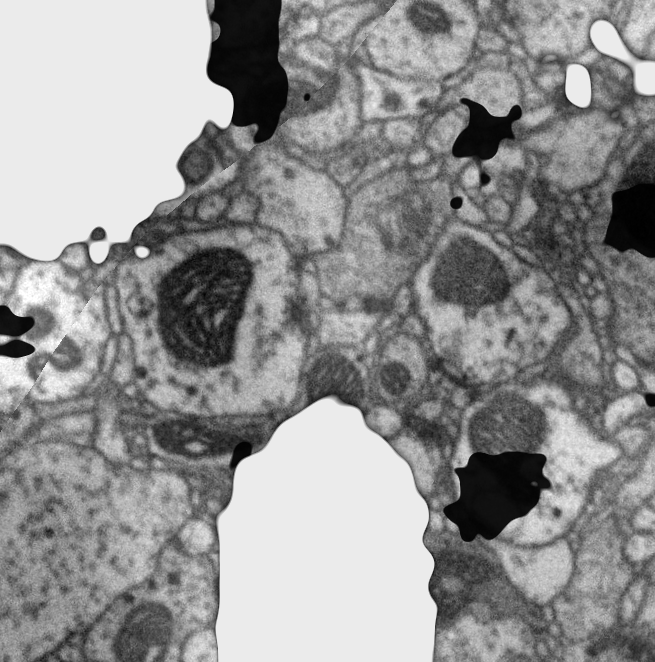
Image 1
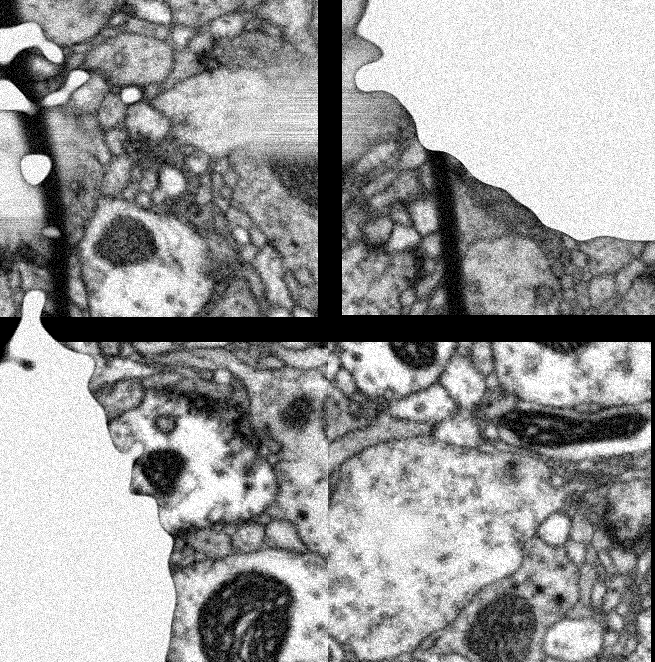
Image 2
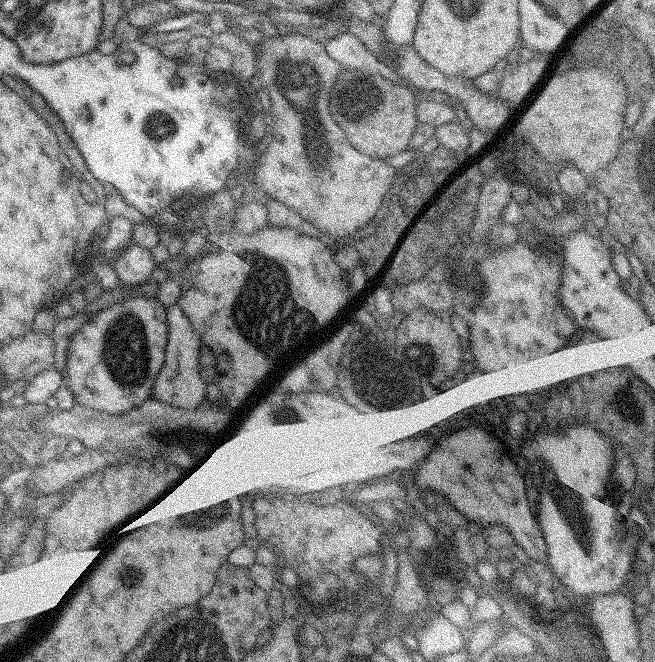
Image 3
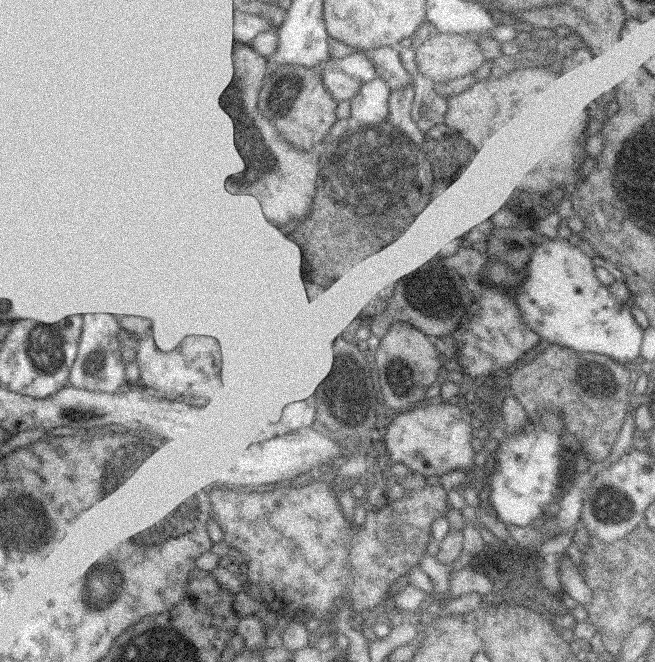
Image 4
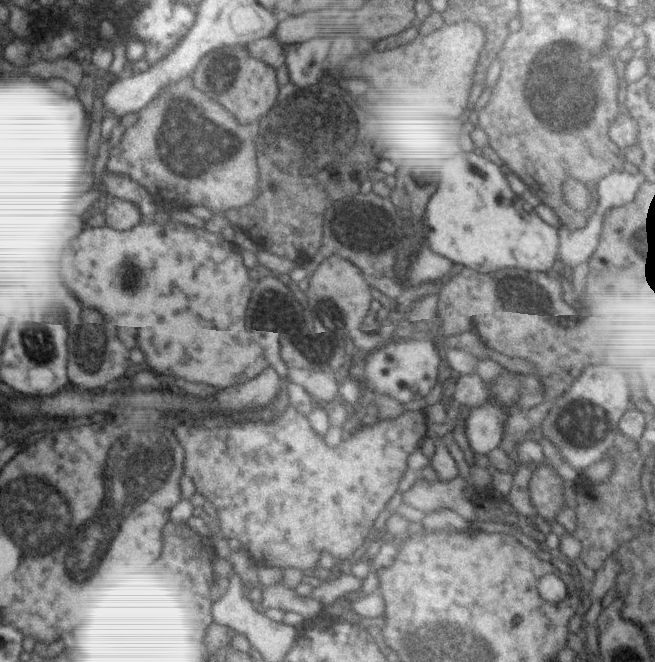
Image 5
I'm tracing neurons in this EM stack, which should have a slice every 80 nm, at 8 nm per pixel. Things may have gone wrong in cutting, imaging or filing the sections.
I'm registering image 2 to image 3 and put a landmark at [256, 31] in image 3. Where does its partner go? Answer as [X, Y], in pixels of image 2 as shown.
[265, 368]

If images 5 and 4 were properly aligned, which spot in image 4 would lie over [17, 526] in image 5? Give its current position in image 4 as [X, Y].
[12, 530]

